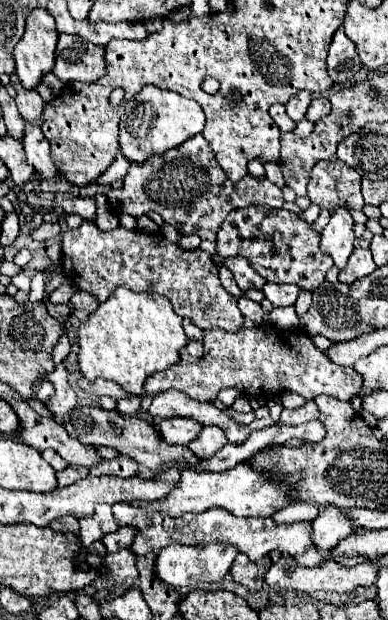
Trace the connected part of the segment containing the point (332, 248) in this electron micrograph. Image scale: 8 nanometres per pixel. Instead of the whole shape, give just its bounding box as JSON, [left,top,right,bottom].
[319,207,355,269]

